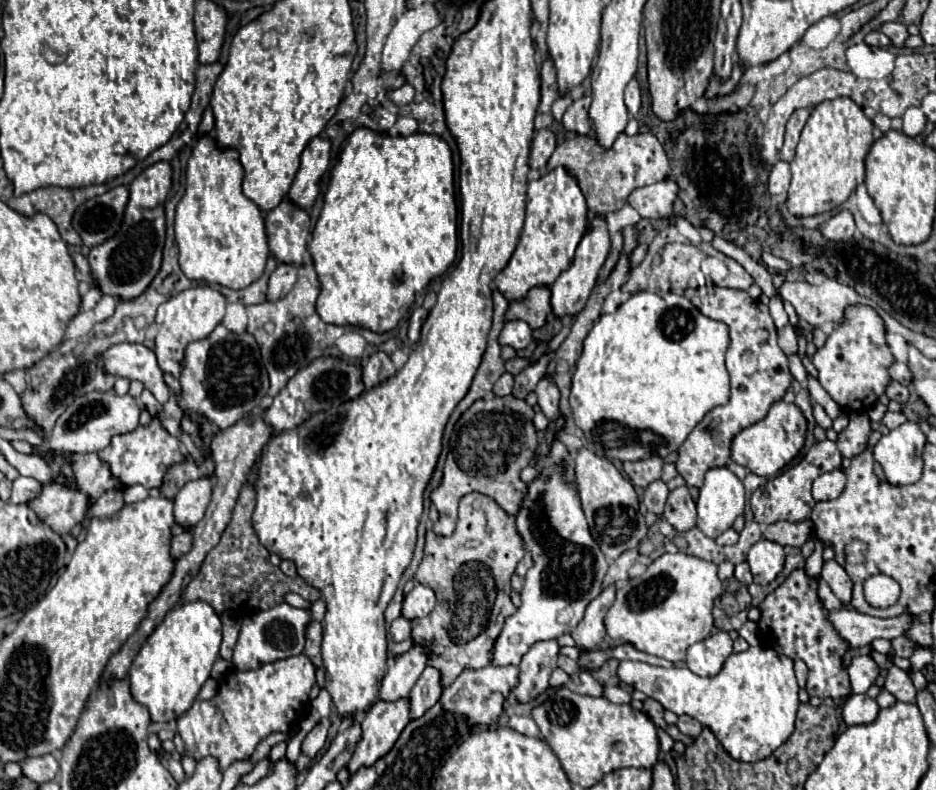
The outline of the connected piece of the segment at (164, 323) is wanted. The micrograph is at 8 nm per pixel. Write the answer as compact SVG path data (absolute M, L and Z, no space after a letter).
M208 285L184 289L180 293L172 295L168 301L164 301L164 305L158 307L158 315L156 315L158 335L156 335L156 349L154 351L158 357L160 369L178 377L186 345L192 341L208 337L212 333L212 329L222 321L224 309L226 309L224 295L220 291L208 287Z

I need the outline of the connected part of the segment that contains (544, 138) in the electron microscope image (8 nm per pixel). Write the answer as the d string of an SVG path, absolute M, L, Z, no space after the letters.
M538 129L532 141L532 149L530 149L530 167L544 169L554 149L556 149L554 133L550 129Z

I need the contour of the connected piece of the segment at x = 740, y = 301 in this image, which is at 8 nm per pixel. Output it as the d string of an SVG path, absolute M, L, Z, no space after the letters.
M702 287L696 289L690 301L706 317L724 321L730 327L730 349L726 353L726 369L732 381L732 397L726 405L708 411L706 417L696 425L696 429L678 449L678 473L684 477L686 485L700 489L708 469L724 467L730 461L730 445L732 439L740 433L740 429L746 429L756 421L764 419L770 405L784 397L794 377L788 369L788 357L776 343L776 327L768 309L764 305L758 305L758 301L750 299L746 291Z

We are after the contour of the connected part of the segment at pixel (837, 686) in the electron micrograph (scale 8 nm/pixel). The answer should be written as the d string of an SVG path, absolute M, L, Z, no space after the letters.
M794 569L788 579L772 591L760 603L760 621L758 621L758 639L774 649L778 655L794 655L802 659L808 667L806 691L810 697L820 699L838 699L852 695L846 667L842 663L844 653L850 649L850 643L840 637L828 619L828 609L818 597L818 577L806 575L804 569Z

